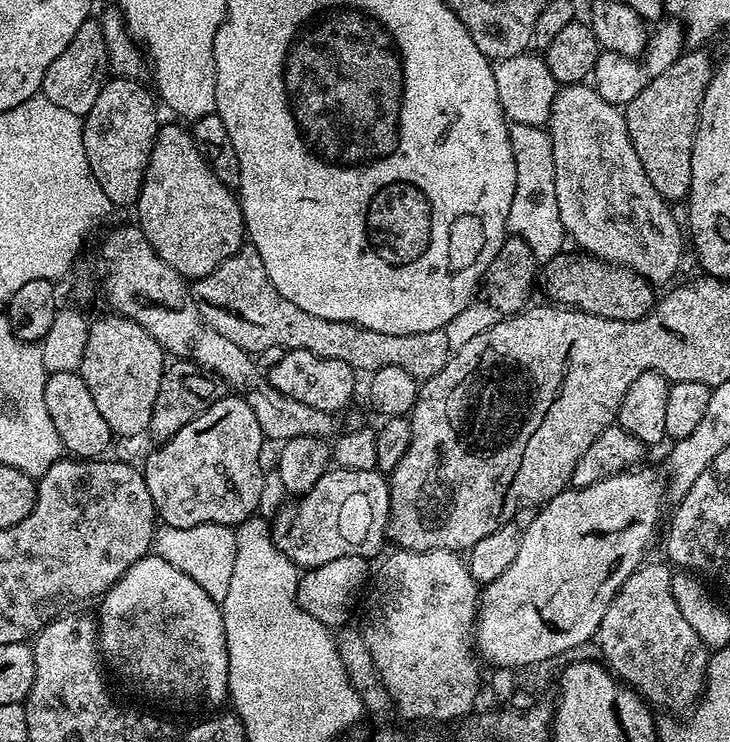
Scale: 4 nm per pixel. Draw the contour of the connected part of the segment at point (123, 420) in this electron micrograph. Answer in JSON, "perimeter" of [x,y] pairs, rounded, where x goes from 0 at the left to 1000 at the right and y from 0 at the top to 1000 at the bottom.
{"perimeter":[[[163,423],[147,425],[138,431],[127,430],[122,435],[118,472],[112,476],[108,504],[118,515],[118,526],[123,526],[123,536],[129,536],[129,547],[134,547],[134,558],[145,563],[145,574],[151,574],[153,584],[160,589],[196,589],[205,574],[205,558],[211,558],[211,536],[216,536],[216,526],[222,520],[227,476],[223,466],[204,447],[189,439],[189,434]]]}

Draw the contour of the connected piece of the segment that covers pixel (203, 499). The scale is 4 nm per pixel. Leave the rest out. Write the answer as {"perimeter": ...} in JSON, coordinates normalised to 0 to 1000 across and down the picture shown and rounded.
{"perimeter":[[[308,531],[301,539],[296,539],[271,563],[255,569],[244,585],[238,585],[233,592],[223,594],[203,615],[203,621],[195,625],[195,635],[200,644],[200,660],[205,660],[205,671],[214,683],[214,694],[223,705],[245,712],[259,712],[260,709],[277,709],[278,706],[310,706],[322,709],[334,701],[342,699],[352,694],[356,673],[362,668],[362,631],[356,627],[356,602],[363,602],[364,594],[359,580],[353,574],[353,563],[348,563],[348,553],[334,540],[333,534],[327,531]]]}

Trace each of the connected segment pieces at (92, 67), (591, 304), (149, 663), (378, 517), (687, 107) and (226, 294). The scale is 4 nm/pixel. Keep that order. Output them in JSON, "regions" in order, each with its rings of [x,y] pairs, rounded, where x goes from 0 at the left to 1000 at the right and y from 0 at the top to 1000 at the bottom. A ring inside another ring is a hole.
{"regions":[[[[123,24],[112,30],[112,35],[107,35],[107,46],[101,46],[96,62],[90,62],[90,67],[85,67],[85,73],[79,73],[74,84],[68,84],[68,94],[63,94],[58,128],[68,132],[68,137],[85,143],[85,148],[96,148],[96,154],[112,159],[121,152],[123,143],[129,143],[129,136],[133,135],[149,102],[142,35],[136,26]]],[[[773,337],[744,357],[742,388],[745,383],[752,406],[832,431],[873,431],[893,419],[901,403],[900,389],[886,377],[881,377],[873,367],[830,356],[815,345],[782,338]]],[[[204,747],[184,757],[184,763],[178,763],[178,768],[173,768],[173,774],[167,774],[167,779],[162,779],[162,784],[156,784],[156,790],[142,799],[136,814],[134,873],[140,880],[141,894],[147,899],[149,895],[151,899],[160,900],[170,911],[188,911],[189,915],[197,916],[199,925],[205,931],[221,933],[225,938],[253,938],[258,943],[274,942],[285,949],[301,949],[312,943],[312,872],[301,814],[293,806],[288,806],[288,801],[282,801],[282,795],[277,795],[277,790],[271,790],[266,779],[260,779],[258,774],[249,774],[249,768],[244,768],[241,763],[233,763],[233,757],[227,757],[221,749]]],[[[456,629],[441,639],[427,659],[410,670],[405,679],[395,679],[370,706],[370,724],[381,741],[403,757],[407,765],[421,768],[441,763],[471,748],[493,748],[512,751],[515,743],[529,729],[532,716],[532,694],[534,693],[534,671],[532,647],[515,633],[474,633]]],[[[953,62],[938,69],[922,86],[911,85],[910,93],[900,102],[895,101],[884,113],[882,120],[852,146],[858,175],[874,208],[874,218],[879,218],[879,229],[885,229],[885,240],[890,240],[896,256],[901,256],[901,261],[916,272],[936,271],[945,256],[948,204],[951,202],[953,171],[959,163],[959,144],[978,96],[975,75],[970,70],[963,70],[964,67],[963,63]]],[[[344,332],[330,334],[288,369],[273,373],[262,391],[279,433],[293,439],[304,456],[315,456],[315,461],[347,477],[364,472],[364,466],[425,472],[437,480],[463,482],[499,504],[516,501],[523,493],[545,493],[570,513],[579,515],[600,504],[622,474],[605,442],[573,450],[523,450],[495,437],[408,418],[403,407],[381,396],[364,369],[364,358],[359,358],[359,348],[353,348],[351,336]]]]}

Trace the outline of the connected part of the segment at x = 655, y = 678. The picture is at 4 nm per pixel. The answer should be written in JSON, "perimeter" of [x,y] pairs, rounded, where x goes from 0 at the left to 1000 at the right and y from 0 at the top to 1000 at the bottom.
{"perimeter":[[[890,755],[863,774],[832,818],[816,867],[832,899],[892,950],[937,960],[963,937],[973,876],[929,819],[921,795],[923,774],[910,760]]]}

